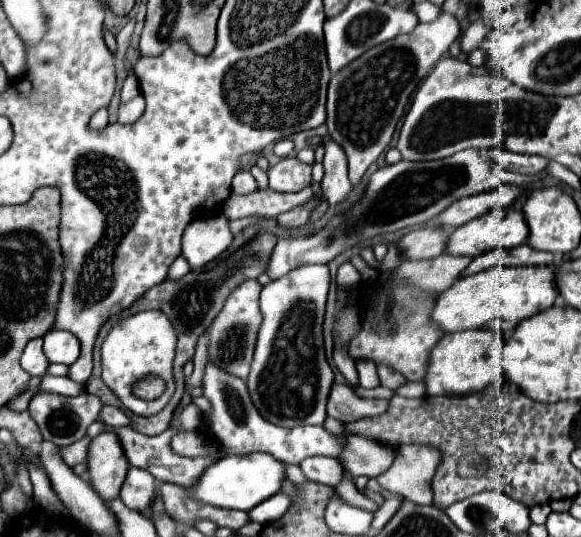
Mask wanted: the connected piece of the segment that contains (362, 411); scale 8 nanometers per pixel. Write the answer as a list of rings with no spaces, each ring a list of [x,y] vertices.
[[[333,383],[329,401],[327,401],[327,415],[335,417],[343,423],[357,421],[361,417],[375,417],[387,409],[385,399],[365,399],[355,393],[351,385]]]

